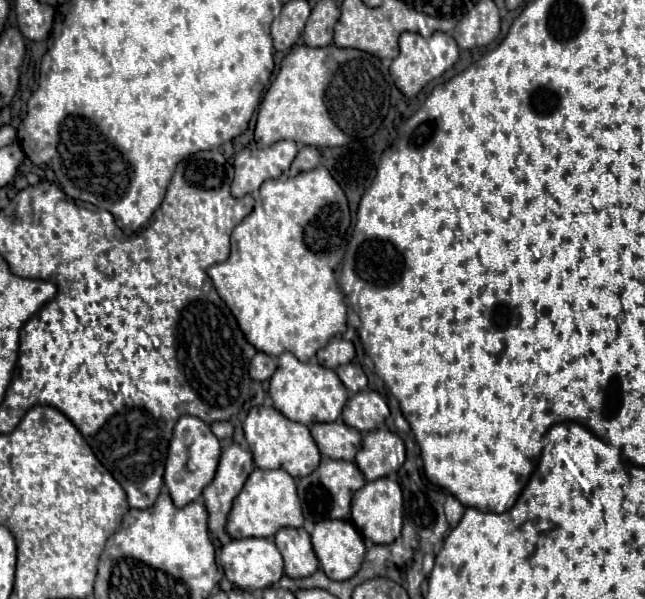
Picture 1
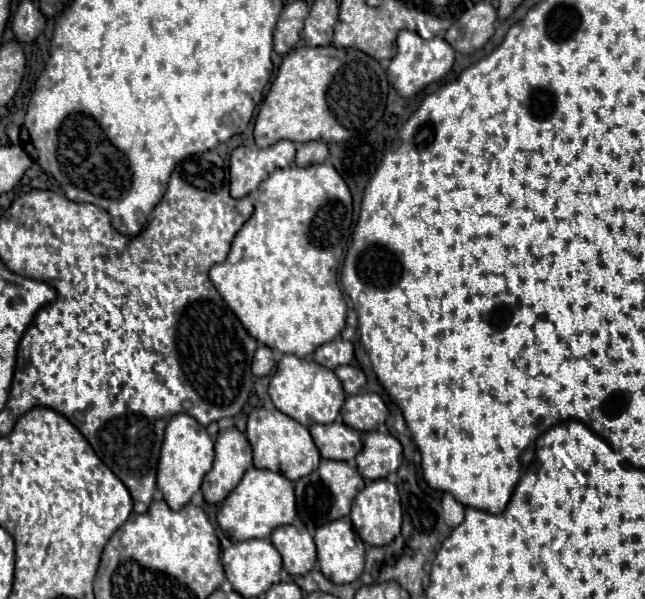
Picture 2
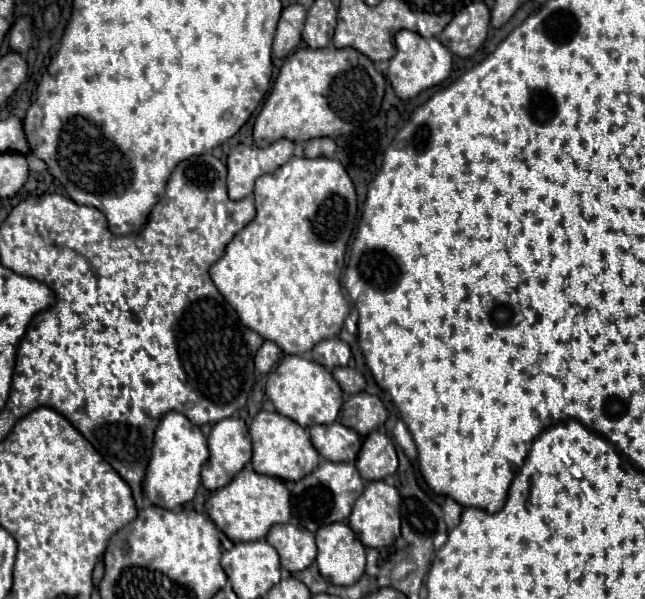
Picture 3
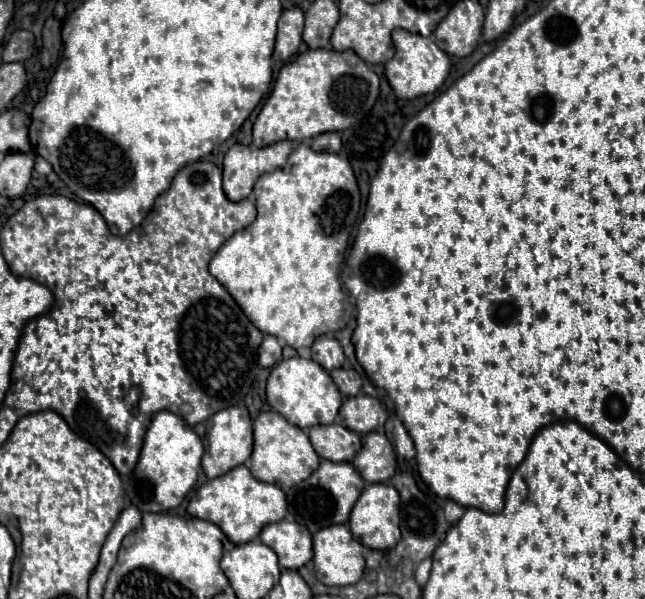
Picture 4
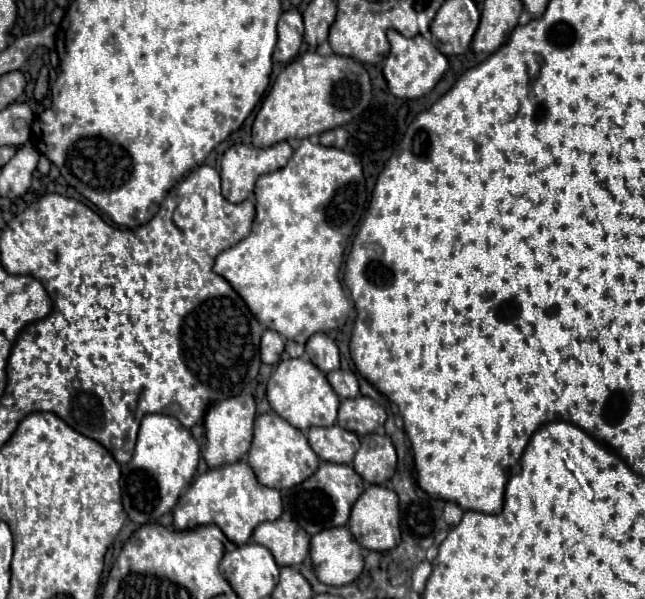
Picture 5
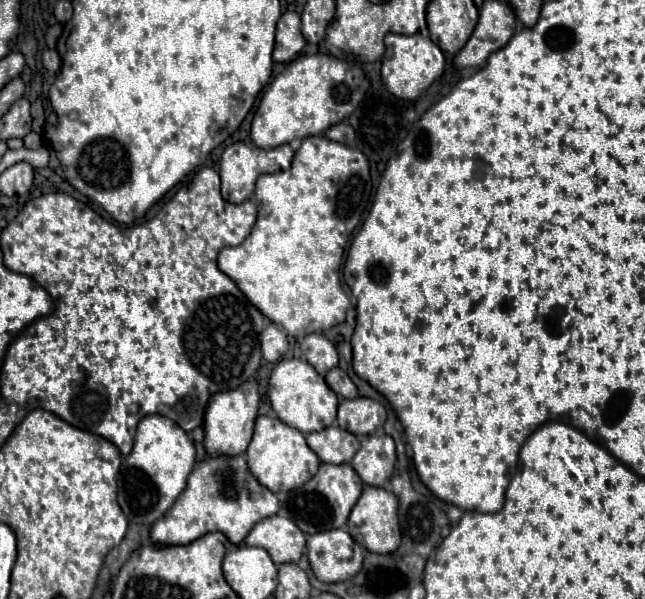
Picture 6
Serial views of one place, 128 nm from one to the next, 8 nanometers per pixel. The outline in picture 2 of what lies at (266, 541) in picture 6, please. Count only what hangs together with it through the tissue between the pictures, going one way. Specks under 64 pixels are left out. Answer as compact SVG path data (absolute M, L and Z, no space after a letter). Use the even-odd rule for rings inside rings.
M302 524L280 526L272 532L270 540L282 554L284 570L288 574L306 574L316 566L316 546Z

